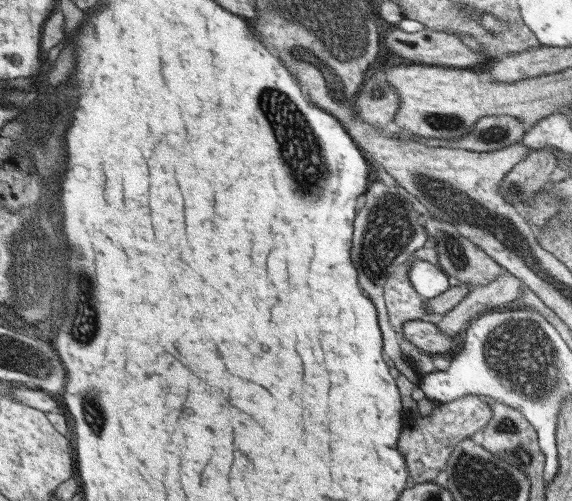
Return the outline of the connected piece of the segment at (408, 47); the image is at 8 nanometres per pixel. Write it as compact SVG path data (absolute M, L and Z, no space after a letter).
M422 26L416 27L413 33L405 33L401 29L390 30L385 37L385 45L397 53L399 57L427 63L427 65L447 65L447 67L469 68L474 66L484 67L489 61L482 52L475 52L467 47L455 34L433 31Z

